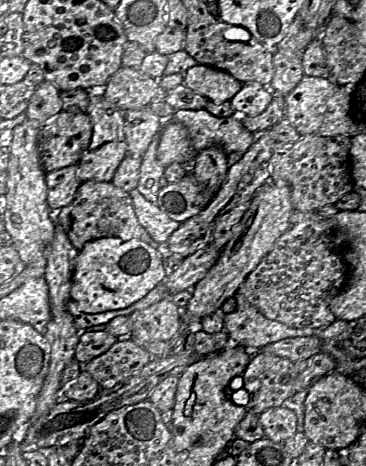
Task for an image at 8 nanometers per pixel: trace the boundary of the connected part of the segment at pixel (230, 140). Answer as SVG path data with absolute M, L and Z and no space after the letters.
M205 108L179 109L172 115L171 121L180 122L187 128L195 151L209 146L222 148L227 155L229 168L243 156L257 136L243 126L241 117L237 113L216 117Z

